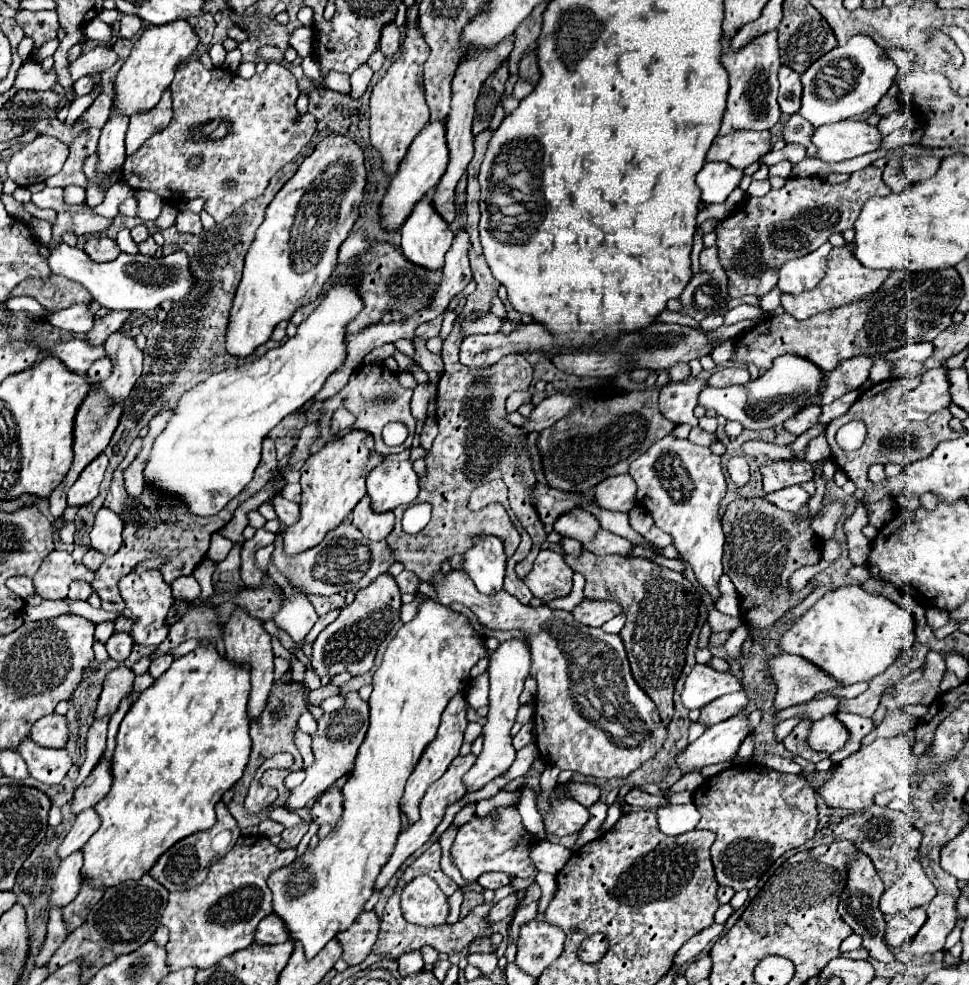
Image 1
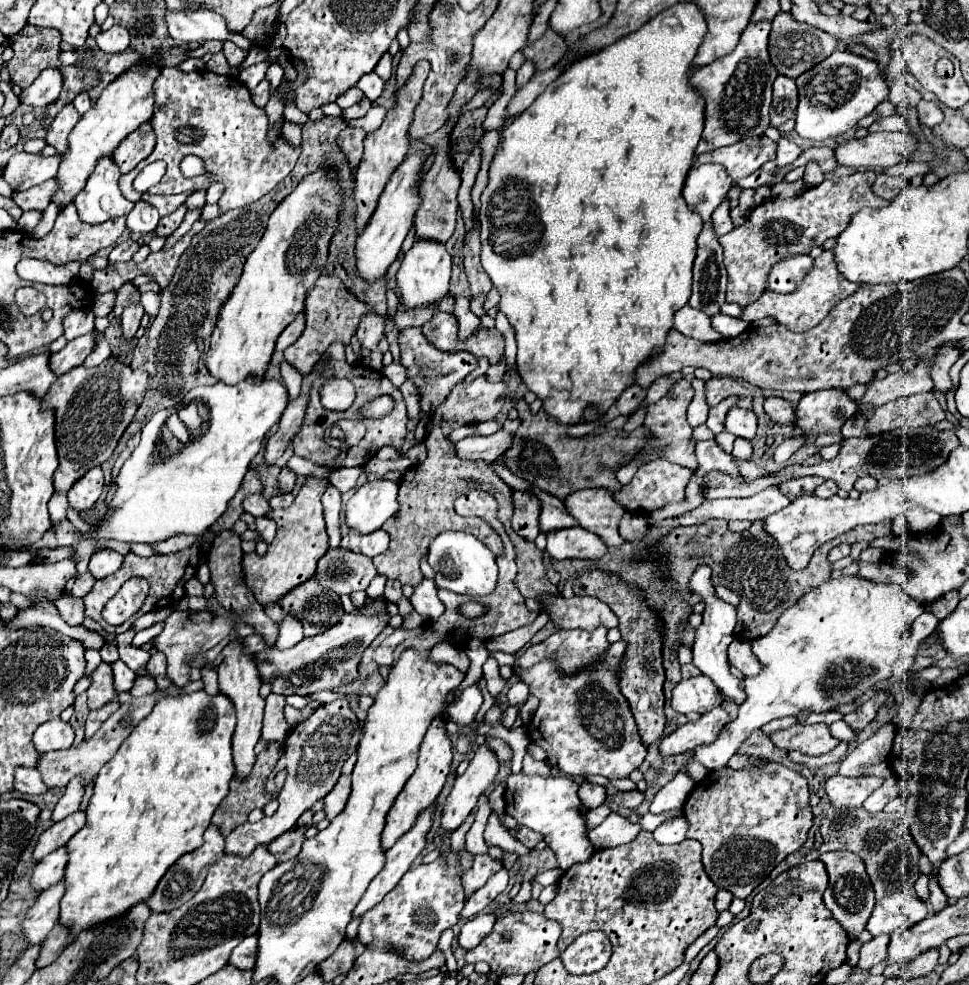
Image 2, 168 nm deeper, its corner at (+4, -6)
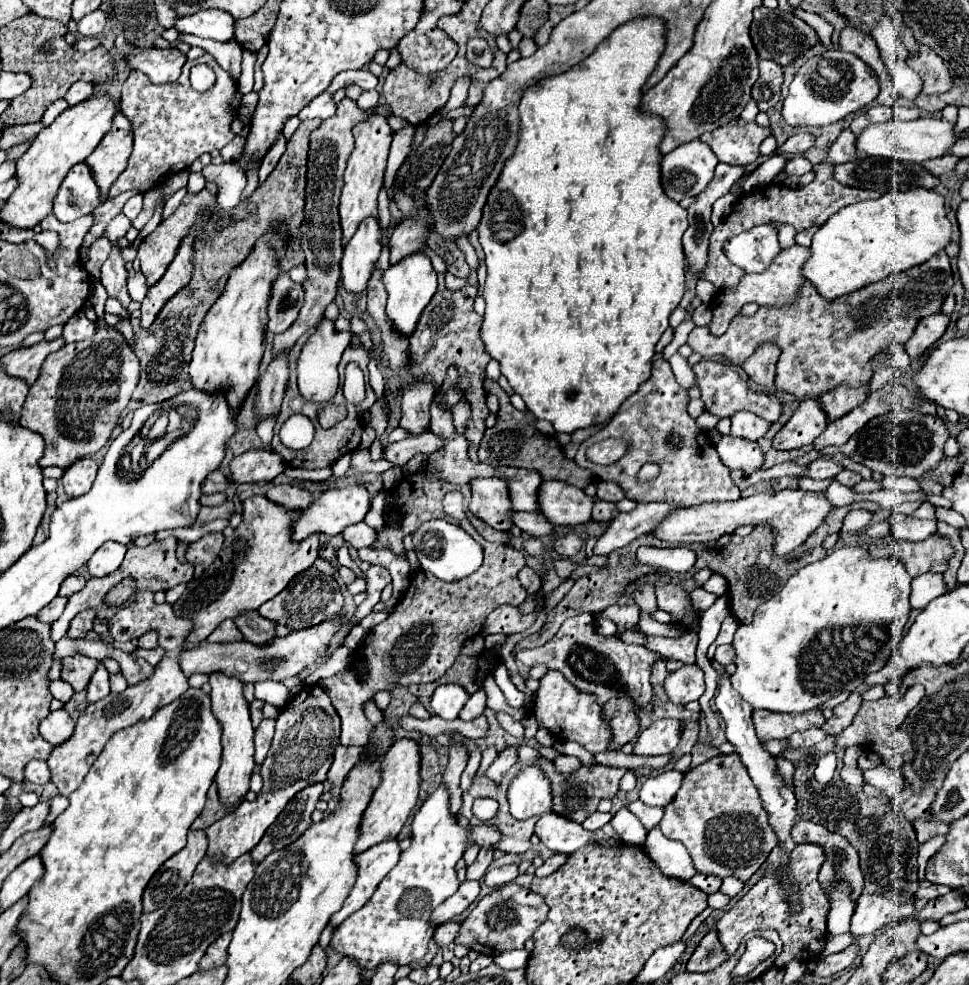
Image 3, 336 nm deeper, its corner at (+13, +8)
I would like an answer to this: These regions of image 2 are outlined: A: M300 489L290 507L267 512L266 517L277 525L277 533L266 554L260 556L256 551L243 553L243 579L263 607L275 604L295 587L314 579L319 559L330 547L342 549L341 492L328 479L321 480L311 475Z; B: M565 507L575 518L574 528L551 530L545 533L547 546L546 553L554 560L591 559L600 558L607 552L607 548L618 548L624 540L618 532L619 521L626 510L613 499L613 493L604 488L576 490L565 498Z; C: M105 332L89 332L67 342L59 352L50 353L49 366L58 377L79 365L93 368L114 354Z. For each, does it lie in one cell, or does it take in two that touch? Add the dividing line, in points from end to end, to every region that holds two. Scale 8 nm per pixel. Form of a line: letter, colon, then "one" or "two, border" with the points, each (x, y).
A: two, border (329, 484), (324, 488), (320, 501), (323, 508), (325, 532), (330, 546)
B: two, border (576, 525), (578, 524), (595, 533), (608, 546)
C: two, border (96, 332), (93, 349), (84, 359), (84, 364)

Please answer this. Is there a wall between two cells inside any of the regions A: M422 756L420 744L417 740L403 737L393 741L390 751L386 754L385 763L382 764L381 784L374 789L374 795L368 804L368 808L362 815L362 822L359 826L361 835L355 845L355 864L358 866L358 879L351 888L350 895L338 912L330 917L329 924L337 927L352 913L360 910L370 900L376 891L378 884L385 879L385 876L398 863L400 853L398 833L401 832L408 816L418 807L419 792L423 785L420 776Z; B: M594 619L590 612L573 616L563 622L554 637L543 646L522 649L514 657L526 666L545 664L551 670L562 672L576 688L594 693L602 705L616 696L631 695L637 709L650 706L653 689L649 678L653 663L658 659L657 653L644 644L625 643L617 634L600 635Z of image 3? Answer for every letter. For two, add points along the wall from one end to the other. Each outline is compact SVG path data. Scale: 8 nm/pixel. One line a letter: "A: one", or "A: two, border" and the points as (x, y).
A: two, border (396, 837), (386, 838), (355, 855)
B: one

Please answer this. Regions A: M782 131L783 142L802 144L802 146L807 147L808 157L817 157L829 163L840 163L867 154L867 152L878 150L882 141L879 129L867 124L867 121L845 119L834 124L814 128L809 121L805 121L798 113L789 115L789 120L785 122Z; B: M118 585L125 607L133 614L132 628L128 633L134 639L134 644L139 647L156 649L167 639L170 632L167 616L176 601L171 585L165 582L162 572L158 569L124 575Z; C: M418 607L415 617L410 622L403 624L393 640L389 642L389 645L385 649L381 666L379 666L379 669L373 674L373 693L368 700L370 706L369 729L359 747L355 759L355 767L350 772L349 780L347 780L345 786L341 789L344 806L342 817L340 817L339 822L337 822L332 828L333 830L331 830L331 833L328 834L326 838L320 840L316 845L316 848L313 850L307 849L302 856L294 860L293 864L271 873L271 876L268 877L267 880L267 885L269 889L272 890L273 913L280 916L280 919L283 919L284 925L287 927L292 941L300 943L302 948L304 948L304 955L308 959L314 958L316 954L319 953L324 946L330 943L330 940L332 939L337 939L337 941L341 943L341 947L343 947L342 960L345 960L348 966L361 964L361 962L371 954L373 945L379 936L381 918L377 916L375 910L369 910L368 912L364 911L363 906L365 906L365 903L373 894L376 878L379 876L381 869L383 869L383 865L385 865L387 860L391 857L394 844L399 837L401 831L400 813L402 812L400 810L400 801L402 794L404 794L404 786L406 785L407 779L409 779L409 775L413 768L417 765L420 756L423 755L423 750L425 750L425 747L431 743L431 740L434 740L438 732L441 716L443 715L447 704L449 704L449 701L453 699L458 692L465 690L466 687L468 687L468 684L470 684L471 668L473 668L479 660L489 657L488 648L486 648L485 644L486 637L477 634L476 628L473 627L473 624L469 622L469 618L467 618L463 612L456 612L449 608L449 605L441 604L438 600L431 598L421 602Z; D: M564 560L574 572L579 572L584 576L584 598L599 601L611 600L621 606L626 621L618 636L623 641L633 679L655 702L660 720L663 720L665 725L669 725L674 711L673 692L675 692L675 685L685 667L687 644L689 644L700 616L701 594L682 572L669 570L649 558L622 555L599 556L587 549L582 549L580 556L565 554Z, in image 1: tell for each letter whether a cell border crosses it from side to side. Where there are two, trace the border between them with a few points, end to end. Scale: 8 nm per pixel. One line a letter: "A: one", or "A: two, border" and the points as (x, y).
A: two, border (814, 128), (810, 134), (810, 142), (816, 150), (816, 156)
B: one
C: two, border (364, 911), (349, 927), (342, 929), (335, 938)
D: one

